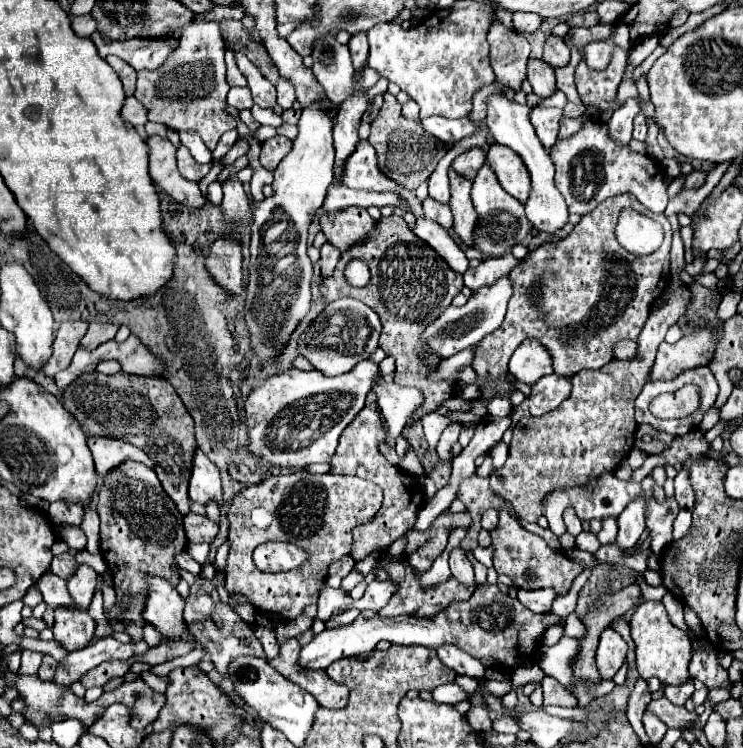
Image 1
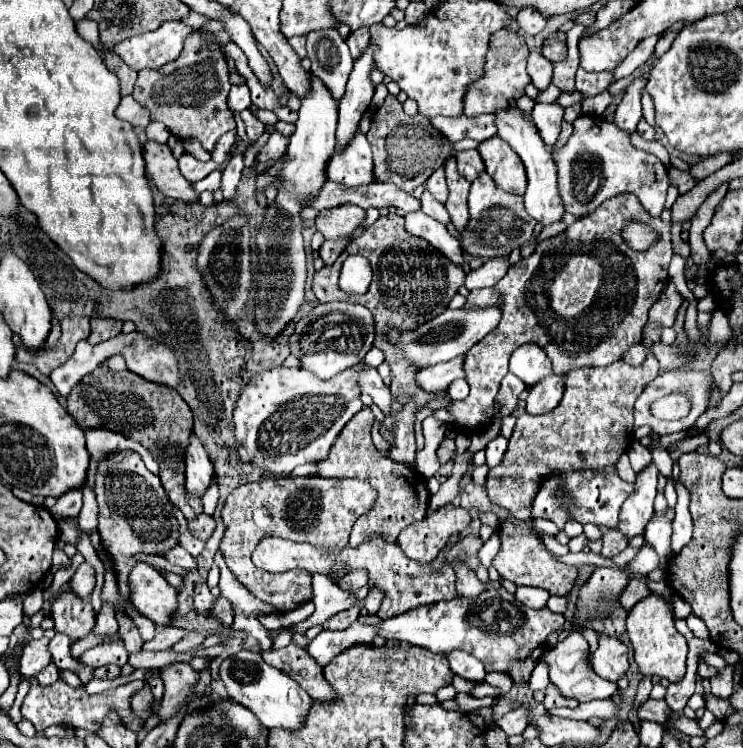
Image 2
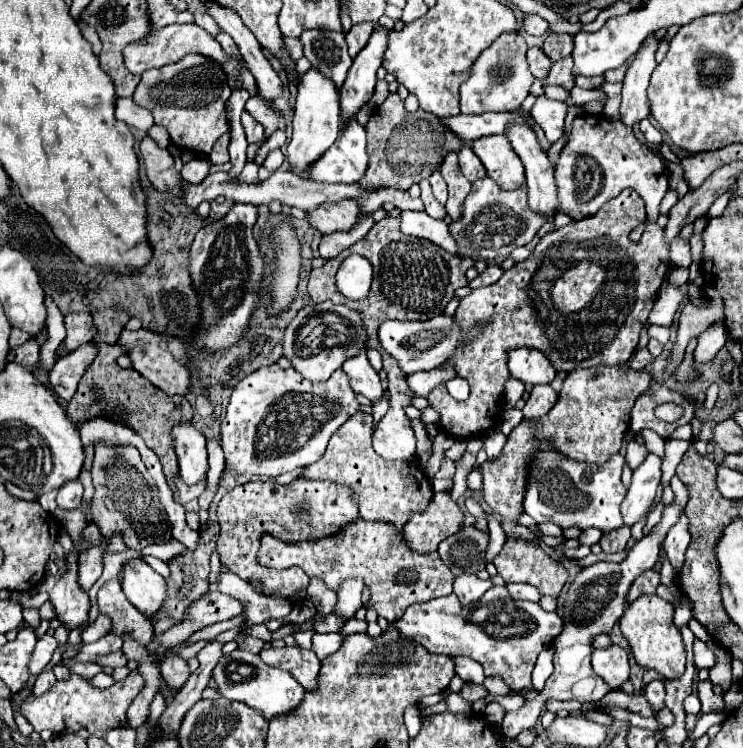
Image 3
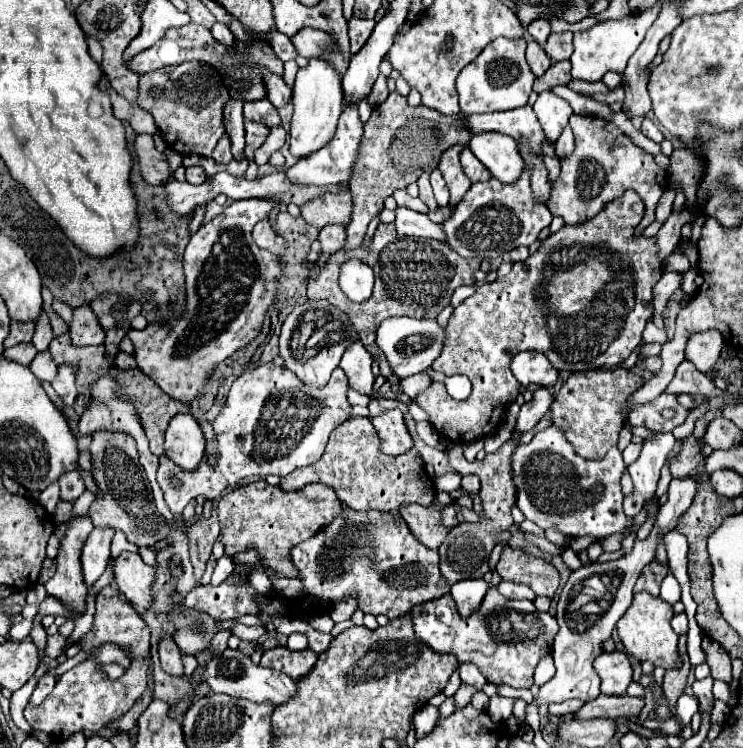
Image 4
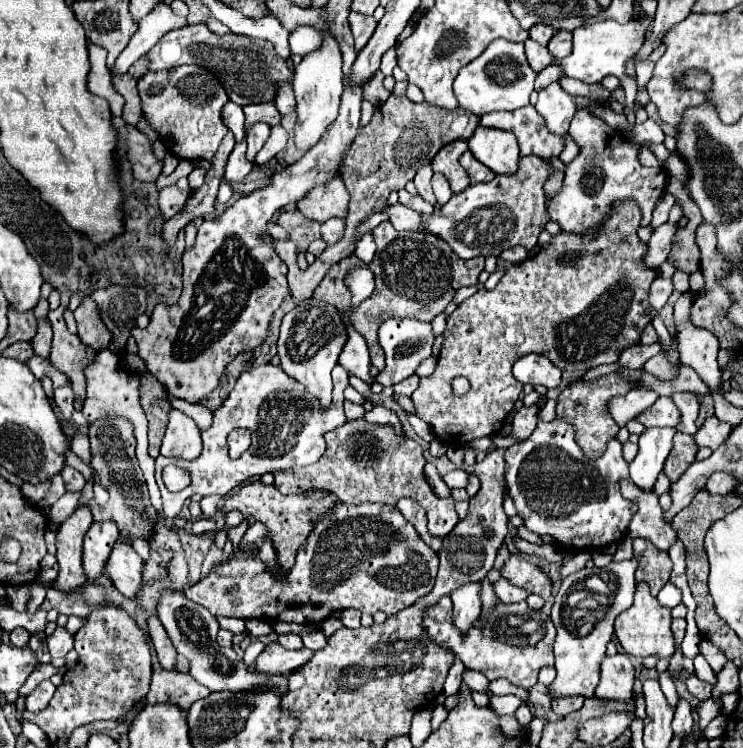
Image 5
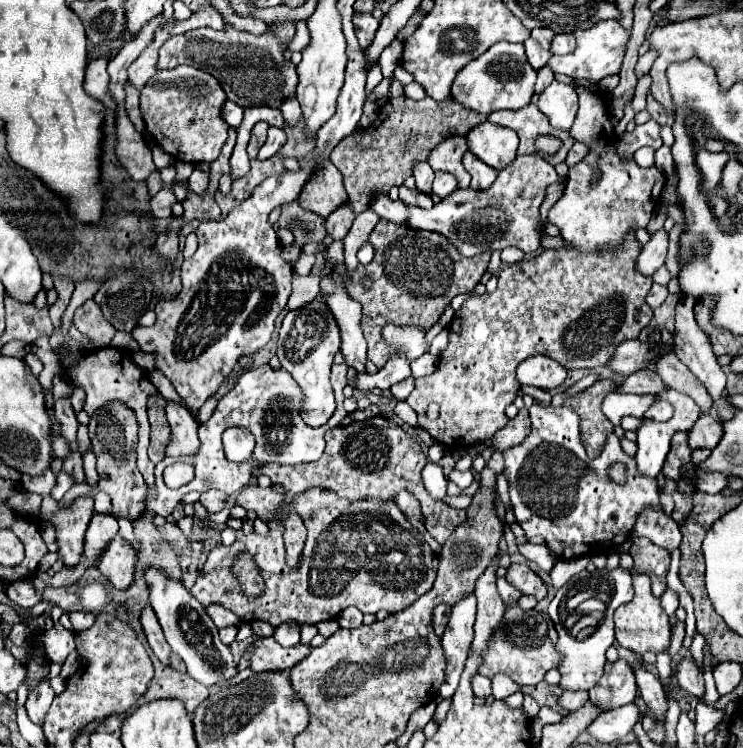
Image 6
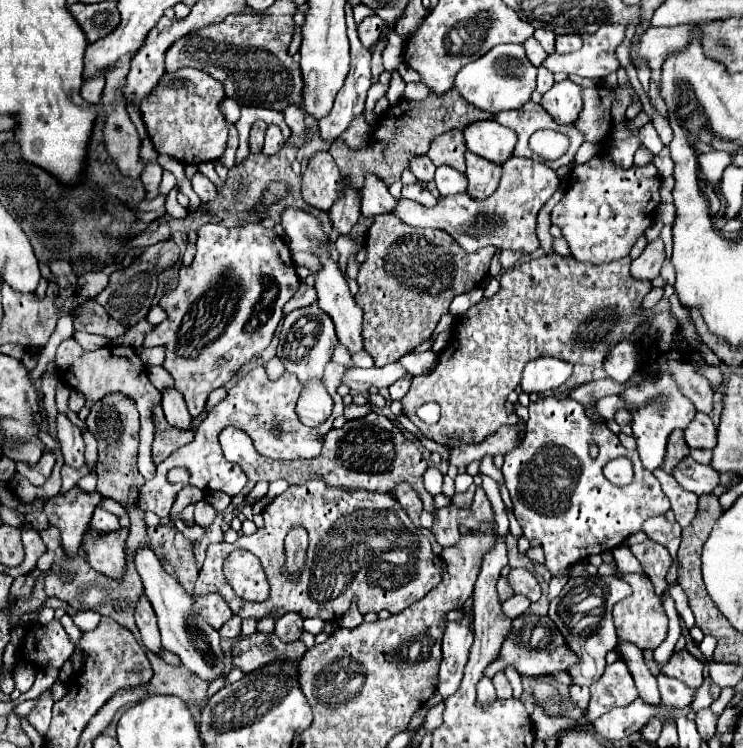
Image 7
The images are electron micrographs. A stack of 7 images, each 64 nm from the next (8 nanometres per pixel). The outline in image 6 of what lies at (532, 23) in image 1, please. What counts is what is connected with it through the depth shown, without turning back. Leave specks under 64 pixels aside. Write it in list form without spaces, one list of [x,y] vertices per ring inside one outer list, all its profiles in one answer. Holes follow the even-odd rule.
[[[534,28],[534,30],[532,30],[532,38],[538,40],[544,50],[550,50],[550,42],[552,42],[552,38],[554,38],[554,32],[548,30],[548,28]]]

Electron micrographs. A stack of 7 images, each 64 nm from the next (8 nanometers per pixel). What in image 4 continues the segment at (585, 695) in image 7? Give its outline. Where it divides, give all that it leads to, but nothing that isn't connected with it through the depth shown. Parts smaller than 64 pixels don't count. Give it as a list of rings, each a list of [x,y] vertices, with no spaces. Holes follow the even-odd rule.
[[[566,700],[566,702],[560,702],[560,704],[548,704],[548,710],[552,716],[558,716],[558,718],[564,718],[568,714],[574,714],[582,708],[584,702],[578,702],[578,700]]]

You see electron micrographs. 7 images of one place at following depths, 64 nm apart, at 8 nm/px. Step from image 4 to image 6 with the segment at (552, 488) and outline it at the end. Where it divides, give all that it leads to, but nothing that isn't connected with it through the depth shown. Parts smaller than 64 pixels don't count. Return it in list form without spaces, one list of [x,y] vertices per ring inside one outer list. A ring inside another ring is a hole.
[[[534,402],[528,412],[532,430],[522,444],[504,450],[504,476],[510,484],[510,502],[518,524],[528,538],[540,538],[556,562],[580,558],[598,546],[622,546],[642,510],[662,508],[656,478],[638,474],[636,458],[622,450],[616,434],[608,434],[598,458],[588,458],[582,448],[580,418],[572,406]],[[614,462],[628,464],[626,486],[618,486],[608,478],[606,468]]]

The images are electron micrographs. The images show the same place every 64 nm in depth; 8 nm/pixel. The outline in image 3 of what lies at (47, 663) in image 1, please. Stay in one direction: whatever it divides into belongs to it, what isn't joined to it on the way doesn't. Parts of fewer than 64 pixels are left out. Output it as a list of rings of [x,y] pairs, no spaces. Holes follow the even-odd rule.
[[[52,670],[42,672],[42,674],[36,678],[36,682],[34,682],[32,694],[34,694],[34,696],[42,696],[46,690],[50,690],[50,688],[54,686],[54,682],[56,682],[56,676],[54,676]]]

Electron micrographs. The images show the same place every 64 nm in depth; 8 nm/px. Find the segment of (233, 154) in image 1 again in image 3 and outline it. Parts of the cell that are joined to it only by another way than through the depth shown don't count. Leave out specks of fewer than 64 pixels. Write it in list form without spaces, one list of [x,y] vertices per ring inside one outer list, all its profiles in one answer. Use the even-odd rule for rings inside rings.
[[[192,160],[182,168],[182,178],[188,180],[190,184],[198,184],[208,176],[208,162],[204,160]]]

